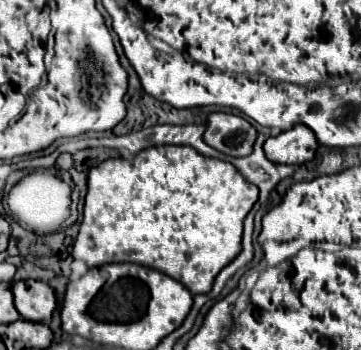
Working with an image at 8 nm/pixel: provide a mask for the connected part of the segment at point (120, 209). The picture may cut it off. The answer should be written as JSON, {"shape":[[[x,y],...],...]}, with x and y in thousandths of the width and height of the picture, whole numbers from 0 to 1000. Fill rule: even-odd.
{"shape":[[[435,414],[435,420],[396,426],[391,437],[380,437],[363,454],[341,454],[341,449],[296,454],[280,471],[269,471],[269,477],[258,477],[247,489],[235,597],[230,597],[230,637],[219,649],[219,671],[213,671],[208,700],[202,700],[202,734],[208,740],[230,740],[241,751],[241,763],[274,763],[274,757],[291,757],[291,751],[330,751],[330,746],[385,751],[385,757],[435,769],[435,774],[479,791],[485,803],[507,809],[535,843],[573,837],[584,826],[590,797],[601,791],[601,780],[662,729],[662,717],[668,717],[668,671],[673,671],[673,626],[684,620],[684,609],[706,586],[712,551],[717,551],[712,534],[684,523],[679,506],[640,466],[623,466],[612,454],[579,454],[579,449],[546,437],[524,414]]]}

